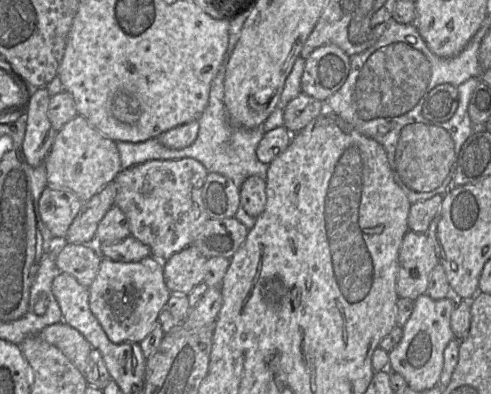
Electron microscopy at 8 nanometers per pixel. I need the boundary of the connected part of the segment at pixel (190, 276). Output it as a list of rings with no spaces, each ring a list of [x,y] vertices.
[[[188,246],[168,260],[162,261],[165,284],[170,292],[189,295],[197,285],[204,282],[204,265],[207,259],[195,246]]]

